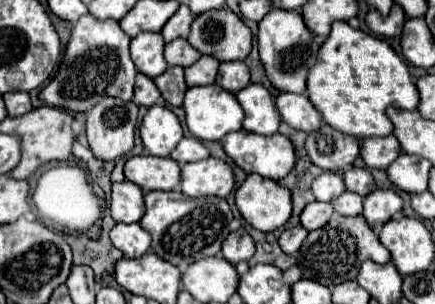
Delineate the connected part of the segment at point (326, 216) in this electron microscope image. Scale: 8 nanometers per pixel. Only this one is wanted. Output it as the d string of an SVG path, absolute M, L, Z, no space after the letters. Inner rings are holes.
M312 202L312 204L308 204L304 208L304 212L300 216L302 226L306 230L318 230L318 228L322 228L330 220L332 212L334 212L332 204L328 204L328 202Z

